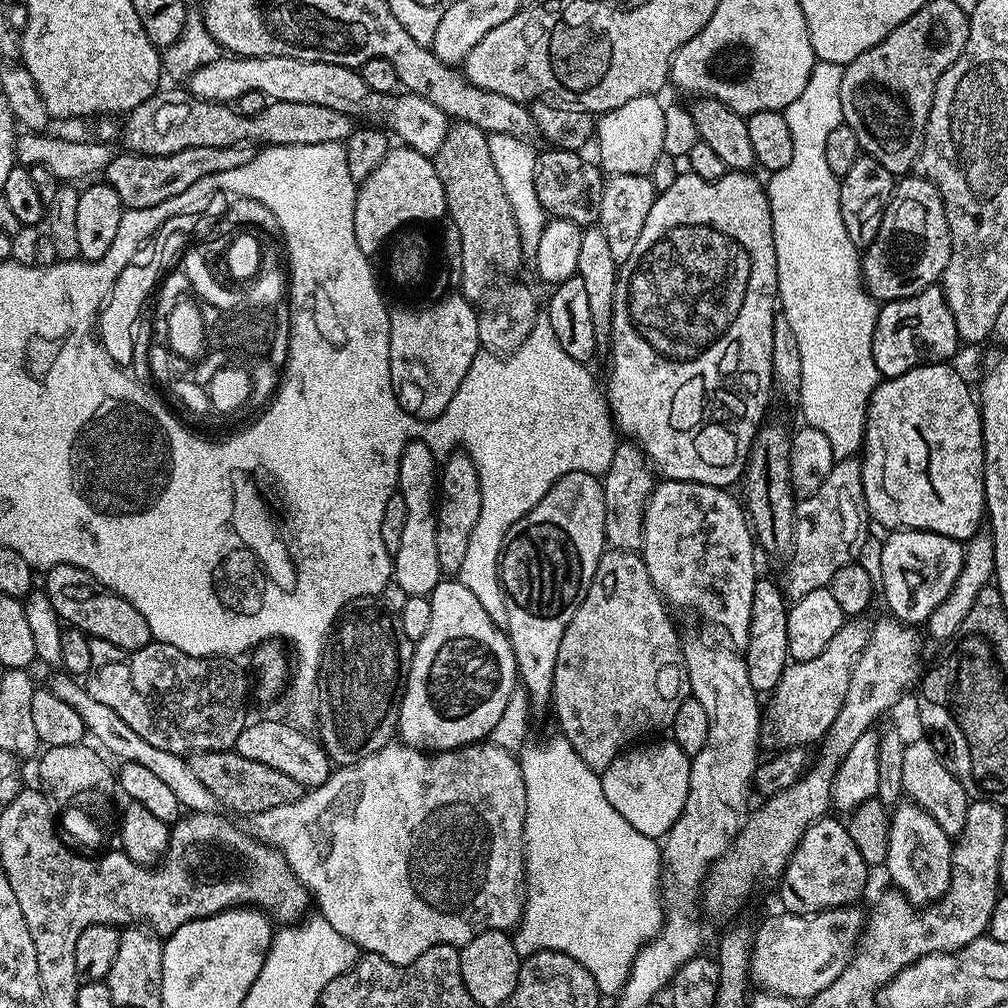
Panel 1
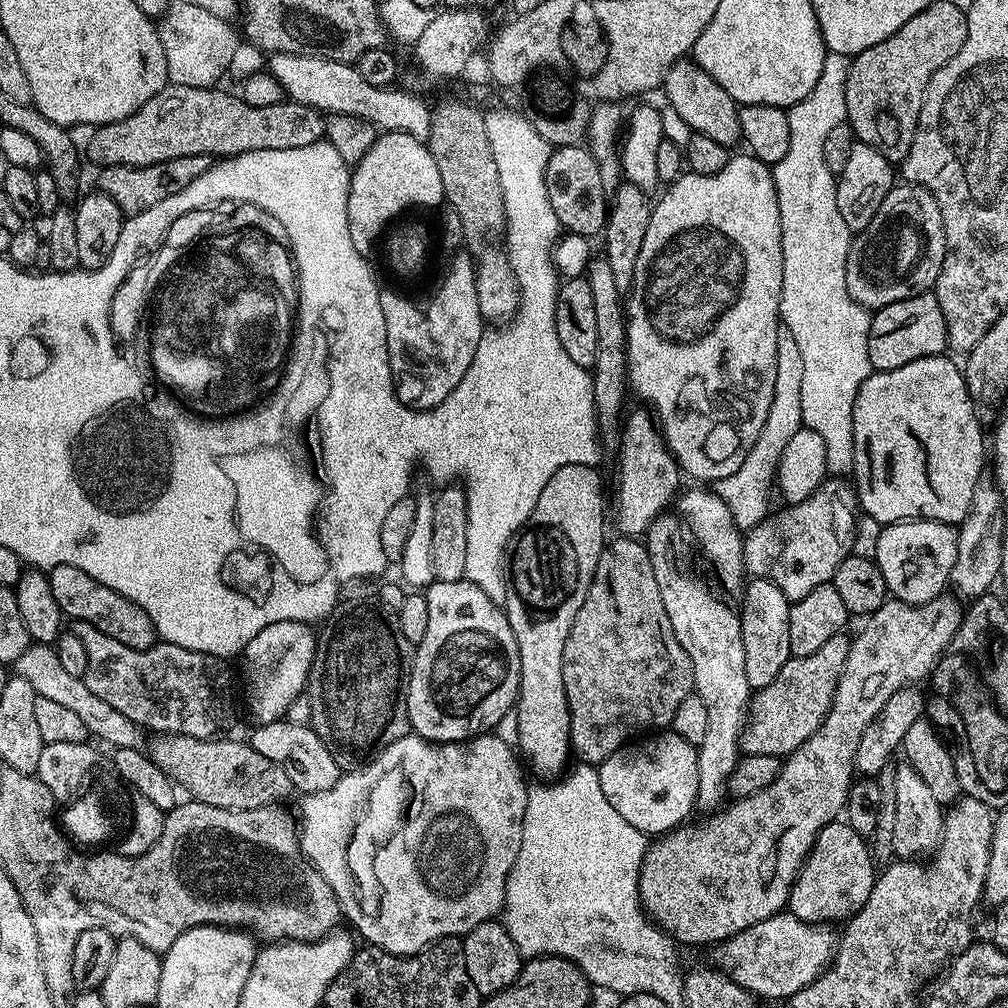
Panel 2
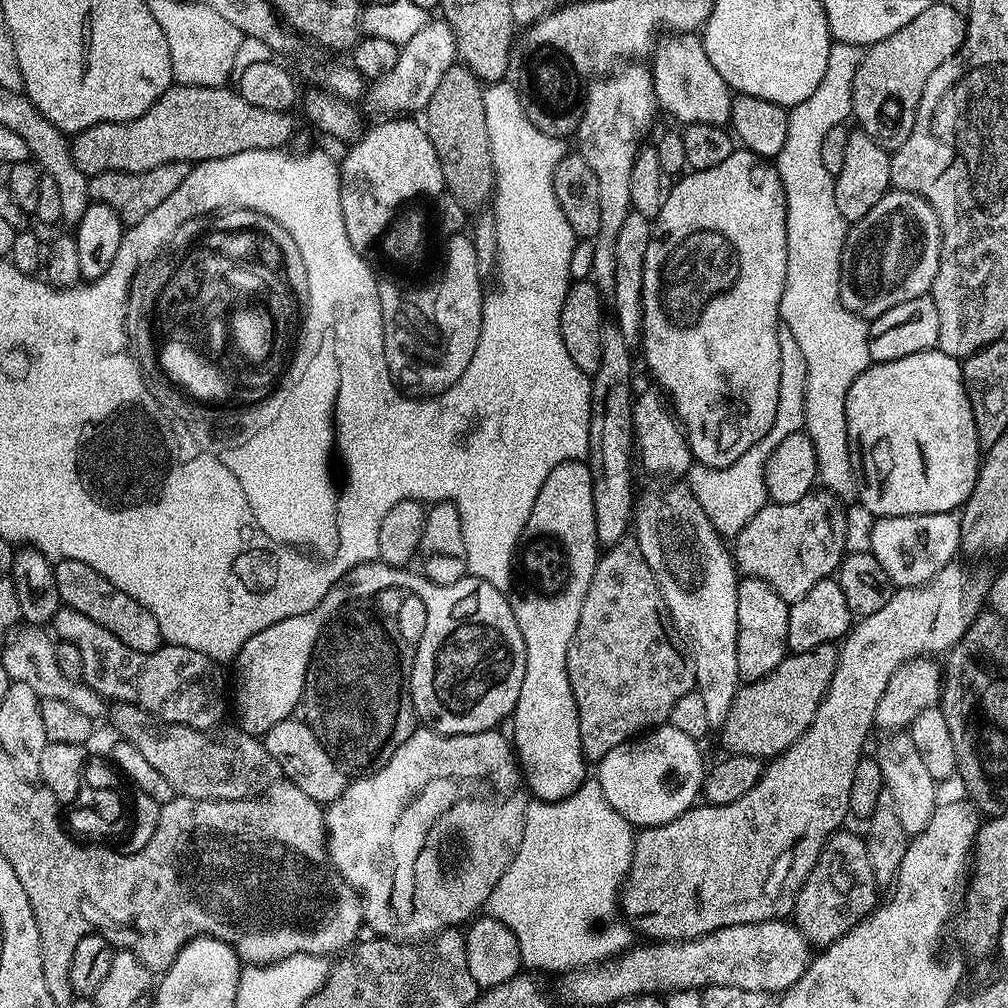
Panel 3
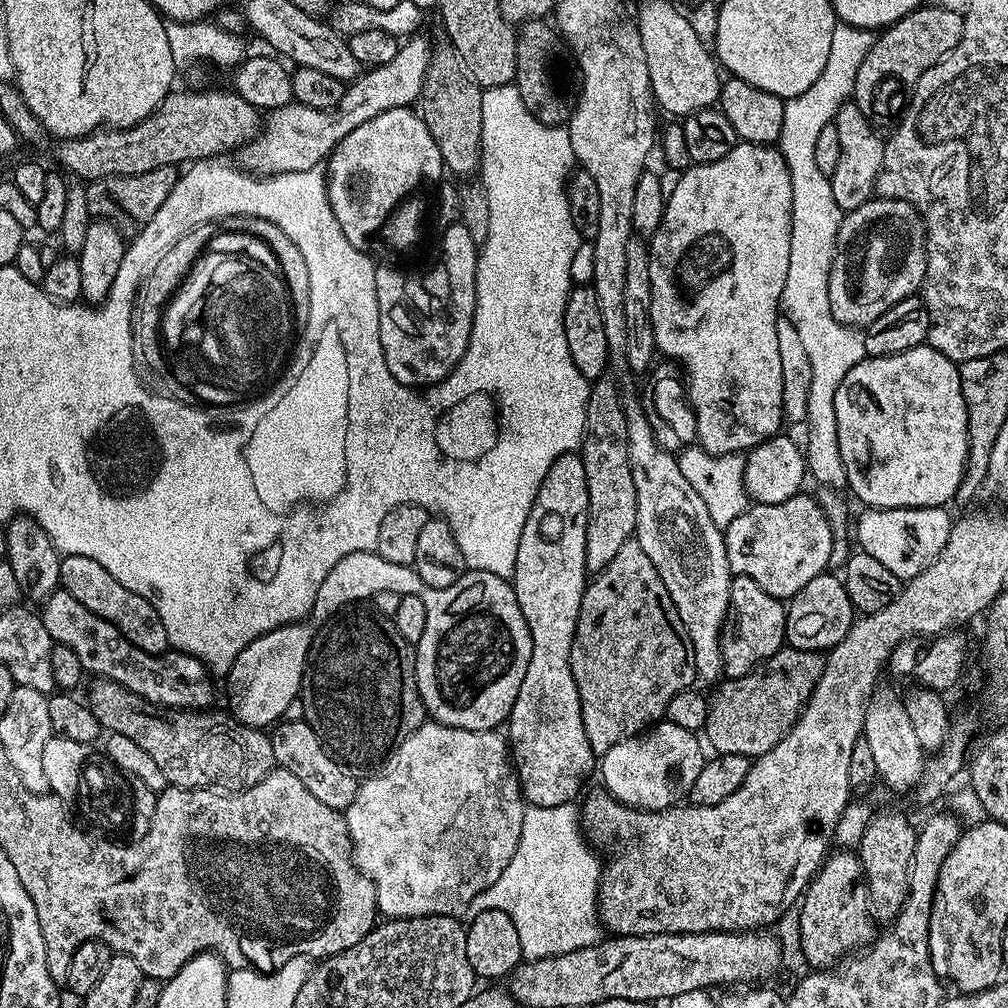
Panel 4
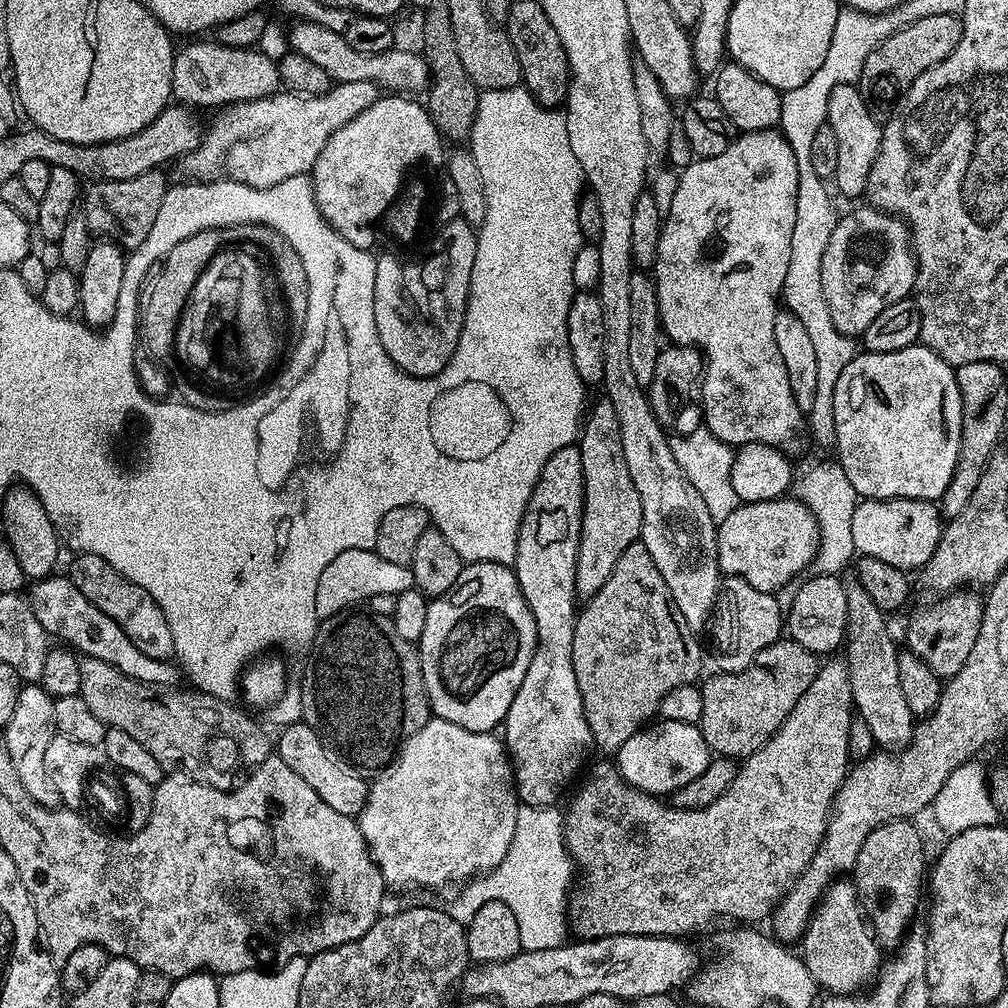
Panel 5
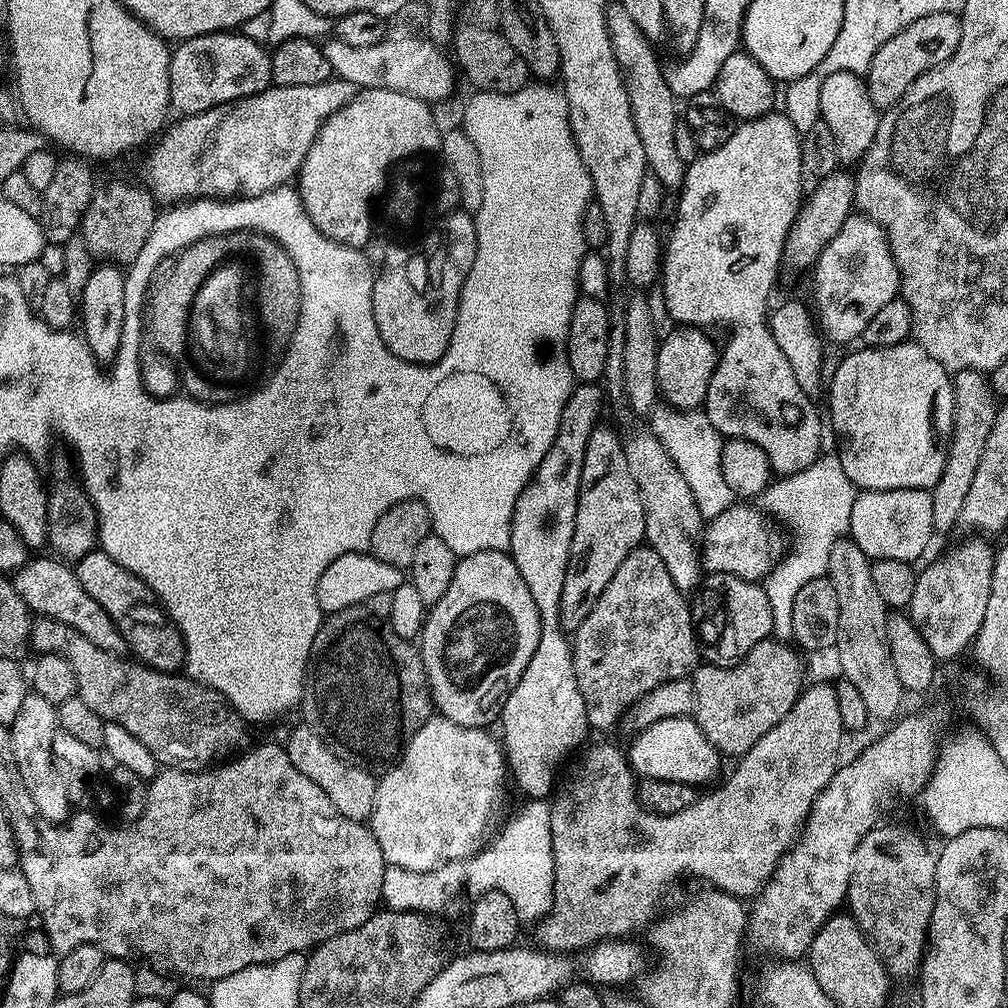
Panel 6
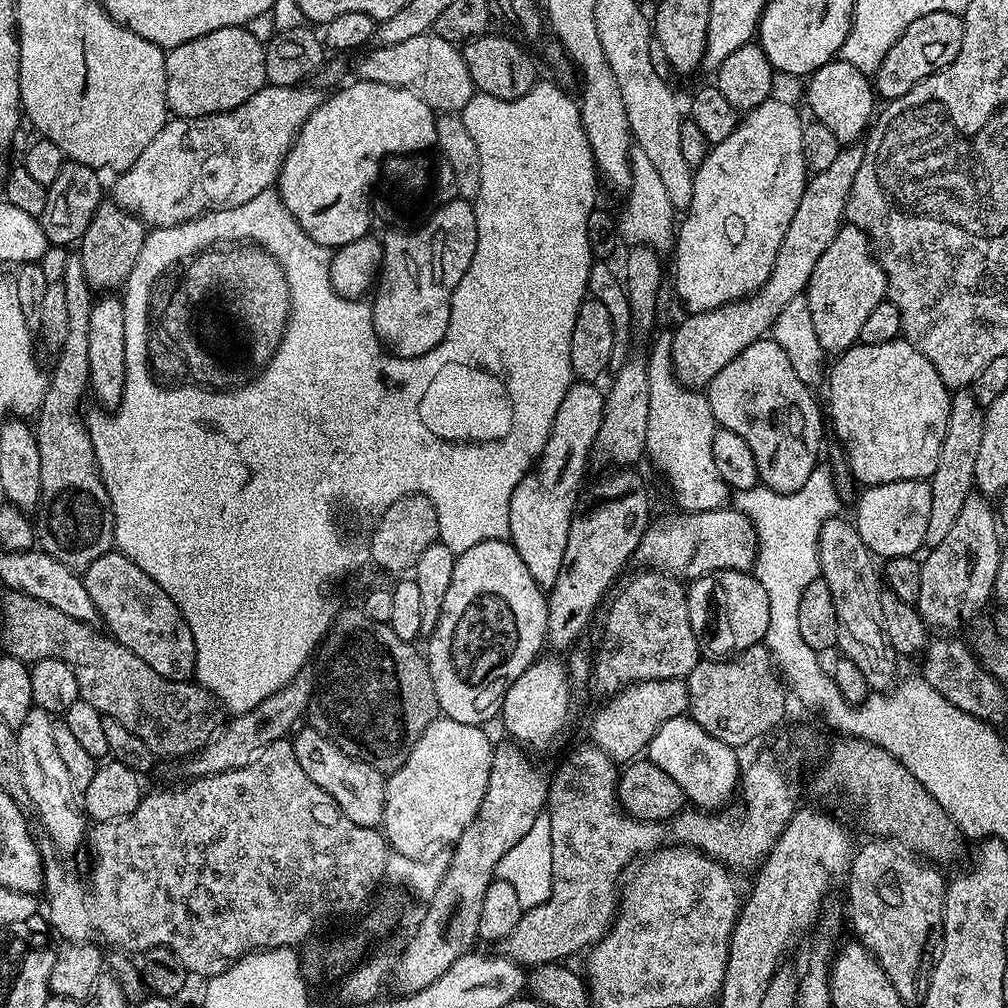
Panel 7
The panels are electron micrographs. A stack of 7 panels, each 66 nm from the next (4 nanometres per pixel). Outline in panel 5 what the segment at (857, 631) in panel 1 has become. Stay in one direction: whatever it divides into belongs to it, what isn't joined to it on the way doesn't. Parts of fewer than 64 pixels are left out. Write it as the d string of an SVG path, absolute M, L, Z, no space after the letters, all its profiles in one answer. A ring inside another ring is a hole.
M790 638L774 641L741 672L717 671L699 685L702 718L698 725L709 749L720 758L754 754L786 722L790 710L806 694L818 671L817 653L798 646Z

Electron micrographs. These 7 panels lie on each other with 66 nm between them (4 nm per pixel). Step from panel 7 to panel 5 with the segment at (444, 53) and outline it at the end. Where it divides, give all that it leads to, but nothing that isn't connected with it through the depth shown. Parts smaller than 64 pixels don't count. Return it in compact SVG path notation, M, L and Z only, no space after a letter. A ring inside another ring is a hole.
M305 20L293 25L288 32L291 51L303 54L306 58L310 58L310 62L322 66L322 70L326 70L326 74L330 74L335 83L374 82L381 89L395 90L400 94L423 93L430 83L428 63L419 51L407 52L406 49L400 48L401 46L394 46L389 52L382 54L362 54L359 50L351 48L343 32L326 30L326 26L314 26L314 22Z

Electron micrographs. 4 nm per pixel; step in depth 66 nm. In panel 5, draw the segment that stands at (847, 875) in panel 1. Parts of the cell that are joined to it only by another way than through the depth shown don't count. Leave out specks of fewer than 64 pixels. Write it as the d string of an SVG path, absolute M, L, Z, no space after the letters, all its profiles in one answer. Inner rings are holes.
M837 878L829 884L821 896L816 910L812 914L812 920L808 923L808 929L802 937L802 959L806 970L815 978L817 985L827 993L838 996L851 996L859 993L865 986L871 985L879 976L882 967L881 945L878 943L866 917L863 908L860 907L860 896L856 893L855 883L848 878Z

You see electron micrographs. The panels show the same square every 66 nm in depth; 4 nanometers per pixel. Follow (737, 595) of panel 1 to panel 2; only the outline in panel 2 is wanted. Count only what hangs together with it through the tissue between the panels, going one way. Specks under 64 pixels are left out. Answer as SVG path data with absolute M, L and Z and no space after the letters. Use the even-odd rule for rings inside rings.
M692 486L692 487L696 487L696 488L690 489L689 492L681 491L679 493L678 499L675 501L675 504L674 504L674 508L675 508L675 506L677 508L677 510L675 509L675 511L678 513L679 519L682 521L683 527L685 529L687 529L687 531L690 533L690 536L691 536L690 531L692 531L693 537L691 536L691 539L694 541L694 544L695 544L694 539L696 539L696 544L698 547L701 548L702 551L704 551L705 558L708 560L712 560L712 568L714 571L716 571L716 576L718 579L720 579L721 586L724 587L725 590L728 592L736 592L736 594L743 593L744 586L746 583L746 569L744 566L744 536L742 535L740 529L736 527L736 523L734 522L734 518L730 518L730 510L726 510L726 502L722 502L722 498L718 498L716 496L715 491L708 490L708 492L703 492L703 490L700 489L703 487L700 487L700 486Z

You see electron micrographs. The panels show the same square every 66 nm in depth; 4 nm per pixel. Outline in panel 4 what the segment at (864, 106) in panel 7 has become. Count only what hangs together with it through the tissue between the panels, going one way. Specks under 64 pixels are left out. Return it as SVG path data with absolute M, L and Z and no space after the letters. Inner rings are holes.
M855 102L843 104L838 110L835 121L838 130L838 143L842 149L838 166L834 166L831 176L834 202L838 202L841 212L847 214L858 210L867 200L873 199L876 192L876 179L882 170L884 140L881 133L872 127L872 123L858 110Z

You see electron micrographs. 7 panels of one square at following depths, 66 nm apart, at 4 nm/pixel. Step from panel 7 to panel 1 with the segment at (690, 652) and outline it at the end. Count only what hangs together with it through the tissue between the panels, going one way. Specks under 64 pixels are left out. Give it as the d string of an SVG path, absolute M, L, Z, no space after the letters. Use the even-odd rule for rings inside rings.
M614 548L605 550L600 555L598 570L594 570L594 578L590 582L578 610L574 610L574 618L570 618L570 626L566 626L566 634L562 634L562 646L558 646L558 662L554 662L554 686L550 705L551 711L556 711L556 720L560 723L559 735L566 737L570 746L574 746L578 758L582 758L582 762L586 762L586 766L590 766L595 772L603 773L604 769L610 766L610 762L614 762L614 758L621 755L633 742L651 737L653 734L663 733L660 732L663 728L664 731L671 729L674 714L678 714L678 706L682 706L682 702L689 699L692 687L688 681L688 667L684 661L682 636L676 633L676 628L672 625L668 612L670 613L669 605L654 586L654 582L650 580L646 562L640 552L623 552Z

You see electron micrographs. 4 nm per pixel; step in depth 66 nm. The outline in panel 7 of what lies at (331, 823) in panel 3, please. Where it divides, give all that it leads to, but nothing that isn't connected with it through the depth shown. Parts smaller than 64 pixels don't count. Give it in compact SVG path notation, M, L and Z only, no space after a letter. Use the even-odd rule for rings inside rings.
M438 718L418 738L418 742L410 750L406 762L397 772L387 777L384 786L384 819L382 831L392 852L401 852L403 856L423 857L427 848L435 844L451 846L470 826L470 822L478 814L478 806L482 806L482 798L486 794L486 782L490 778L492 765L493 741L488 741L483 727L466 722L454 722L447 718Z

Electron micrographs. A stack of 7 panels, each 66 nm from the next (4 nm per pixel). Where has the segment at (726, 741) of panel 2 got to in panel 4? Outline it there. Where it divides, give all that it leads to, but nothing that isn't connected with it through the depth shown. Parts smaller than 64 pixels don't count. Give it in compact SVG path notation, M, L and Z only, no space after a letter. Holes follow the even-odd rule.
M625 391L626 438L630 454L630 470L634 474L634 490L638 498L638 518L634 538L646 550L658 578L670 590L670 598L690 634L690 646L694 646L696 675L701 681L721 679L724 655L720 649L720 637L728 618L730 586L734 573L726 558L724 533L710 518L702 498L686 482L679 459L656 440L648 421L641 397Z

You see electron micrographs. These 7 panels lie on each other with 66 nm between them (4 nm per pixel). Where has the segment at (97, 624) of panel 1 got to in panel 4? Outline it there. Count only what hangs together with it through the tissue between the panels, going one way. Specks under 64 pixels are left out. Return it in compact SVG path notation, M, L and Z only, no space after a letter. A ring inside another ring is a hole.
M74 554L63 557L60 566L59 587L74 594L74 598L78 598L78 602L82 602L86 610L94 610L98 618L106 618L106 622L114 625L130 643L138 646L138 650L146 650L146 654L159 656L169 651L170 645L166 638L166 630L162 627L162 618L158 618L158 610L154 610L154 606L150 606L150 602L142 598L142 594L126 590L126 586L122 586L122 582L118 582L118 578L109 574L99 562L94 562L94 558Z

